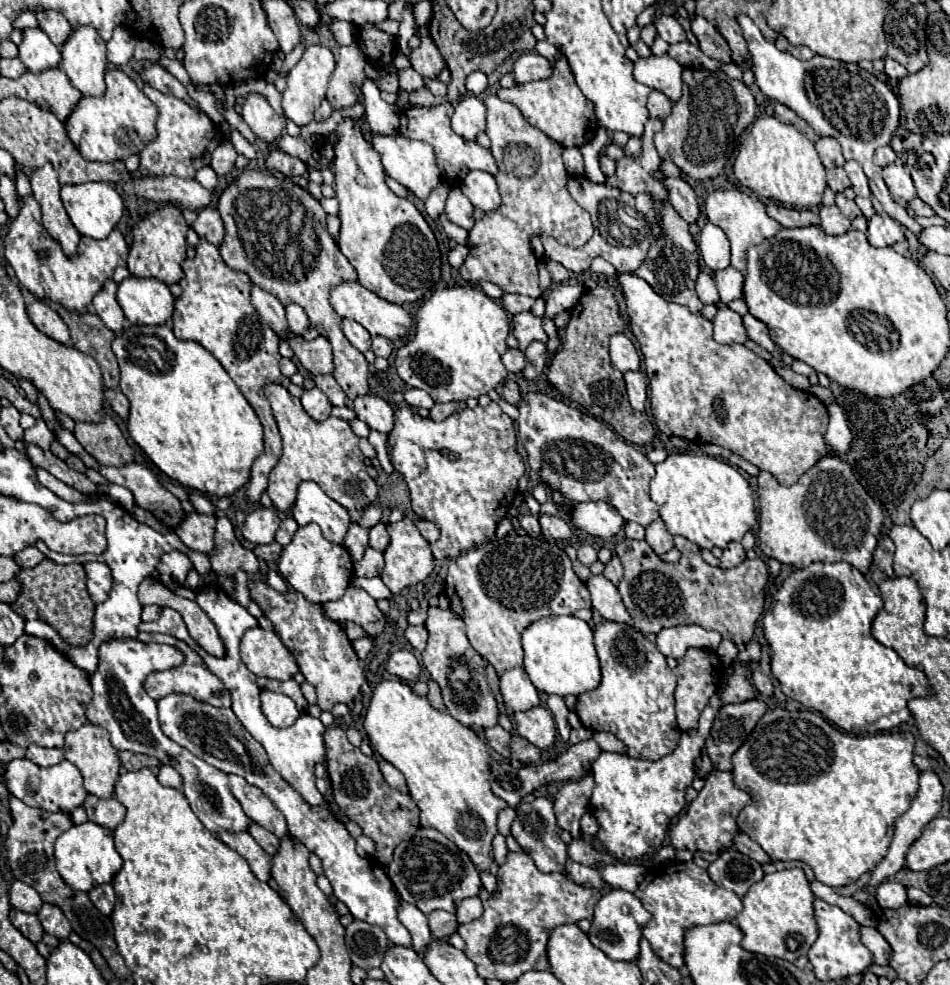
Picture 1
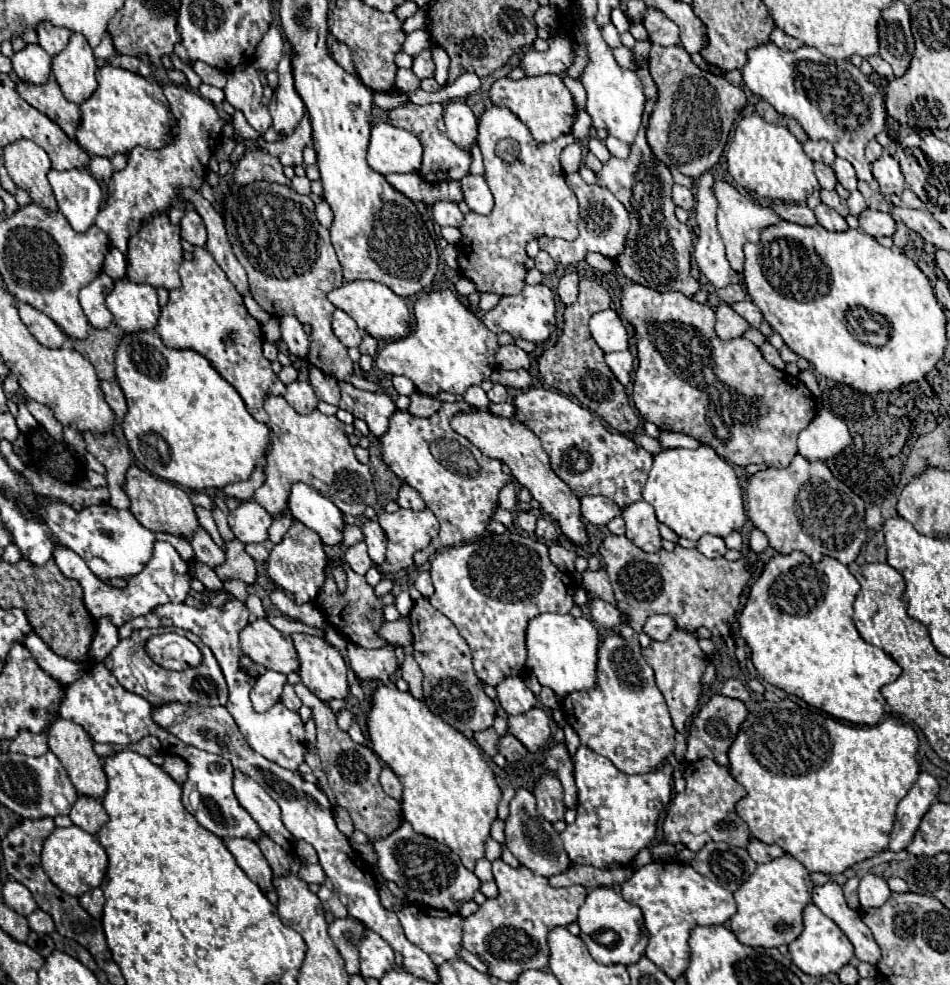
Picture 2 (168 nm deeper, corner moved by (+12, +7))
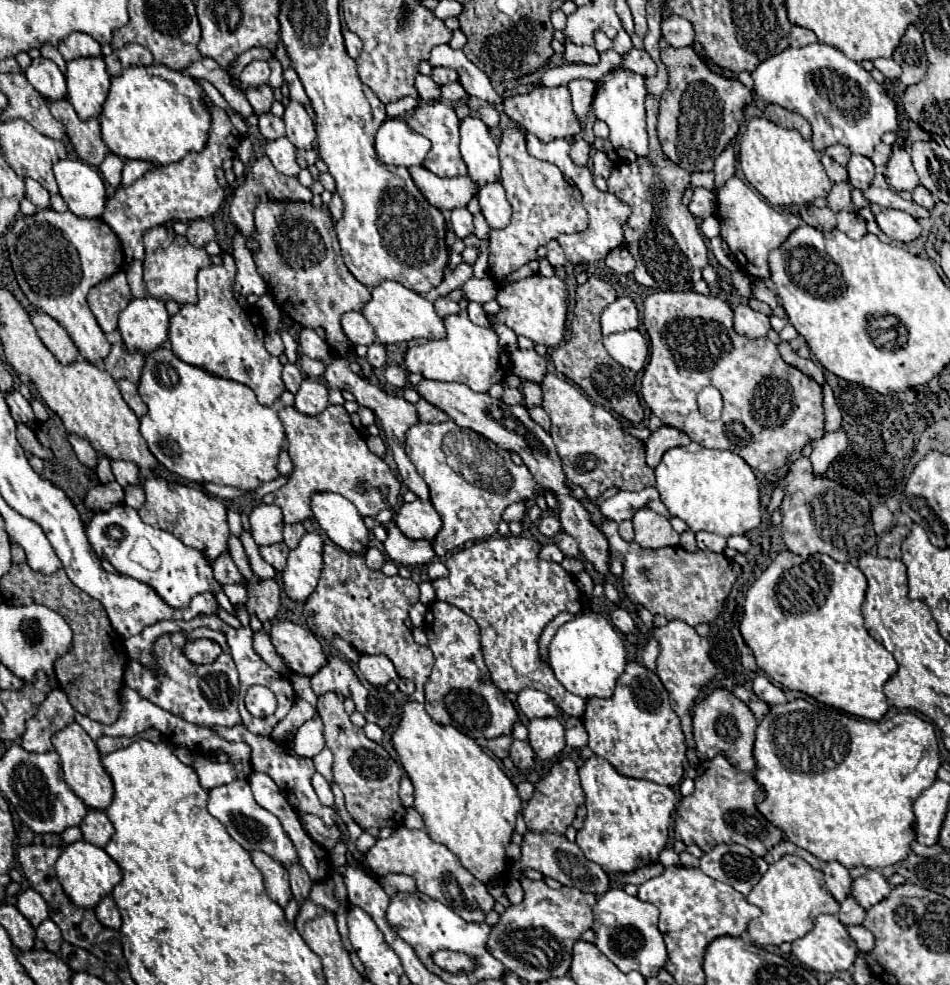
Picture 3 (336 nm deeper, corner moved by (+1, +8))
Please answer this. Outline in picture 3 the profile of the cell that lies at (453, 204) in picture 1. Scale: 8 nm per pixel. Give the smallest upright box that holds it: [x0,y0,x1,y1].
[451,208,473,238]

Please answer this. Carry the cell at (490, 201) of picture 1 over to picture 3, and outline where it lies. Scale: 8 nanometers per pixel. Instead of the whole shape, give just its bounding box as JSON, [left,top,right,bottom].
[477,182,511,228]

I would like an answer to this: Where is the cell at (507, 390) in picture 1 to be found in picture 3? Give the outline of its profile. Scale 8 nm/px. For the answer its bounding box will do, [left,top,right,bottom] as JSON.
[501,388,523,404]

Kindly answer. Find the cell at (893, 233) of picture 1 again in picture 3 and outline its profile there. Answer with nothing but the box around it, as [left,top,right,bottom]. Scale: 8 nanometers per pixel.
[877,210,921,242]

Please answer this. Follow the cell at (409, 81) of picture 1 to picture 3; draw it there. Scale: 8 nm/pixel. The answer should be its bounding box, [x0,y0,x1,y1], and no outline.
[415,74,441,102]

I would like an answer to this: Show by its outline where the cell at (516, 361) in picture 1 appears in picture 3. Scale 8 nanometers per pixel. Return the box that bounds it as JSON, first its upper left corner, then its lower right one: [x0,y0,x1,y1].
[511,350,547,382]

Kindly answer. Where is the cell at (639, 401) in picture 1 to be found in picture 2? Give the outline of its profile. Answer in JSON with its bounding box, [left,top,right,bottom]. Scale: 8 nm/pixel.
[606,349,634,385]

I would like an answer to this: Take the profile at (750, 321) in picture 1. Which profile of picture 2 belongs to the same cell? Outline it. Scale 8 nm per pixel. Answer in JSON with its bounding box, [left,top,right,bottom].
[732,299,764,327]

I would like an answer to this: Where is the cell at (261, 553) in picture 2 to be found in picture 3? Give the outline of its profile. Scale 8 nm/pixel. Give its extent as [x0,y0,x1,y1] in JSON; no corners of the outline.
[261,542,289,572]

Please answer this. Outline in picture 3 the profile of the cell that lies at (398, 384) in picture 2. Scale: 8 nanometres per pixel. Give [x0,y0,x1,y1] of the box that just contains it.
[385,366,407,388]

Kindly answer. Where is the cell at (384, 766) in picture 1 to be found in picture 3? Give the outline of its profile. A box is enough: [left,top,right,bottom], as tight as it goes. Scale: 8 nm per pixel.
[399,774,413,808]

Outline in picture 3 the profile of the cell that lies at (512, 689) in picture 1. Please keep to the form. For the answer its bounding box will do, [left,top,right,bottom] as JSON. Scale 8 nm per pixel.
[517,688,557,718]

